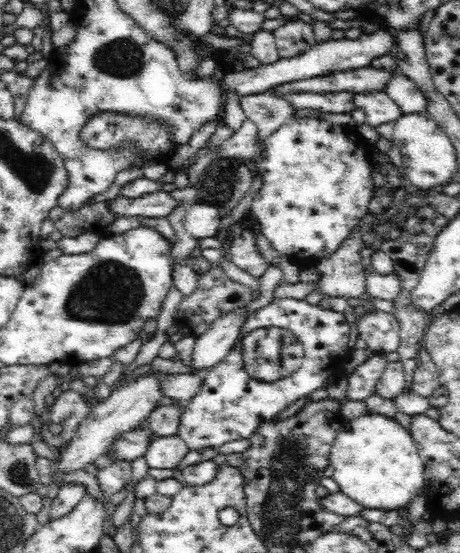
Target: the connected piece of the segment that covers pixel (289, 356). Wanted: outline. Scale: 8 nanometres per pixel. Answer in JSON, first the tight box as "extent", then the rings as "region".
{"extent":[176,299,351,451],"region":[[[275,299],[266,306],[247,314],[238,333],[240,340],[226,357],[200,375],[200,389],[190,401],[181,407],[180,425],[176,436],[186,442],[188,451],[219,448],[223,443],[236,439],[249,439],[264,422],[275,419],[278,414],[298,399],[309,397],[317,389],[326,387],[328,381],[343,374],[345,362],[351,354],[348,347],[349,326],[343,313],[321,309],[304,300]]]}

